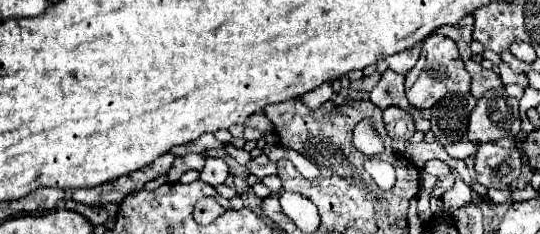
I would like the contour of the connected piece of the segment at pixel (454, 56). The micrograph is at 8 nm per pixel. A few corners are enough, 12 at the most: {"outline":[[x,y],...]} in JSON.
{"outline":[[433,33],[405,77],[405,95],[430,109],[469,93],[455,41]]}

